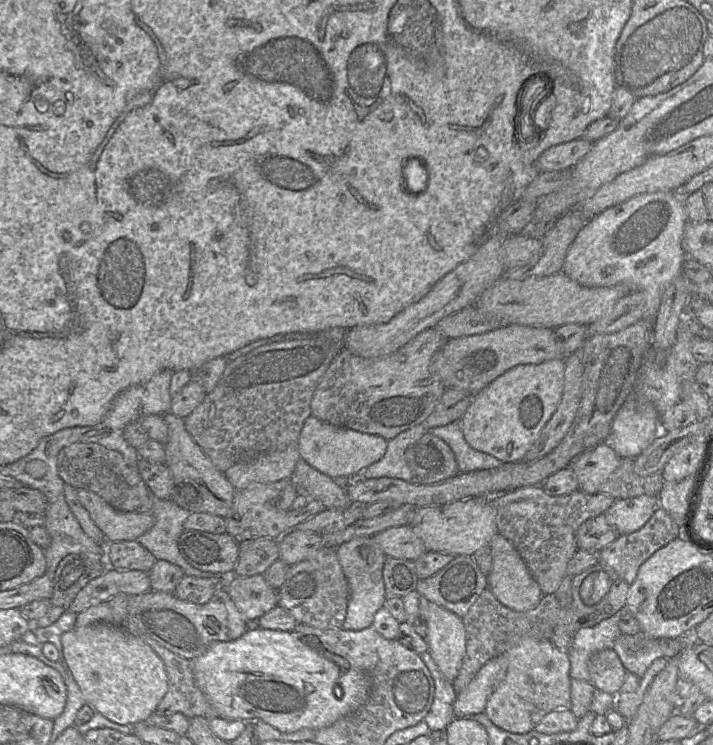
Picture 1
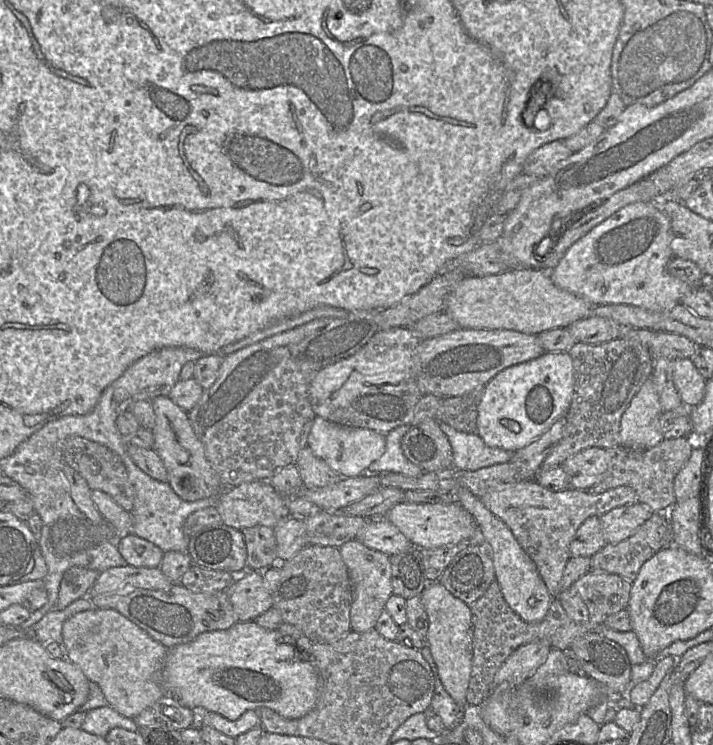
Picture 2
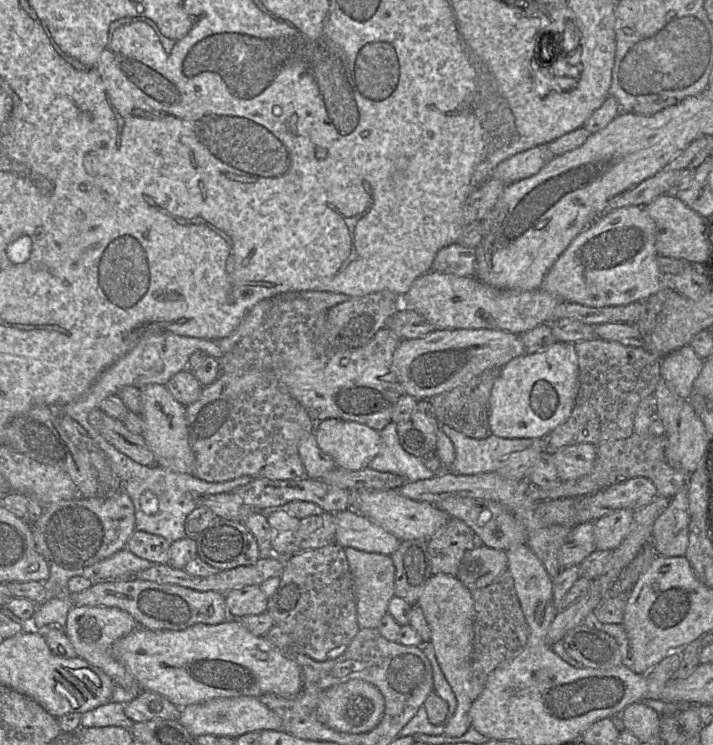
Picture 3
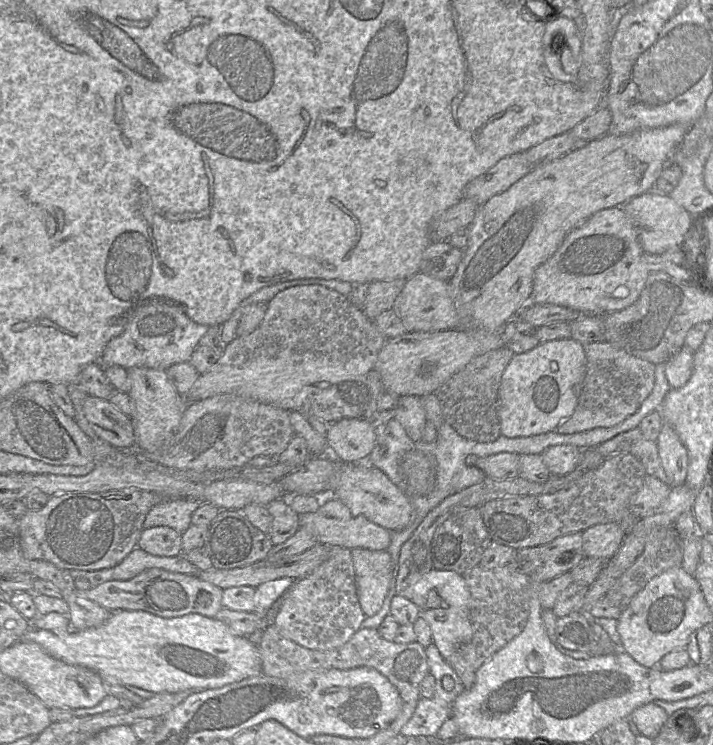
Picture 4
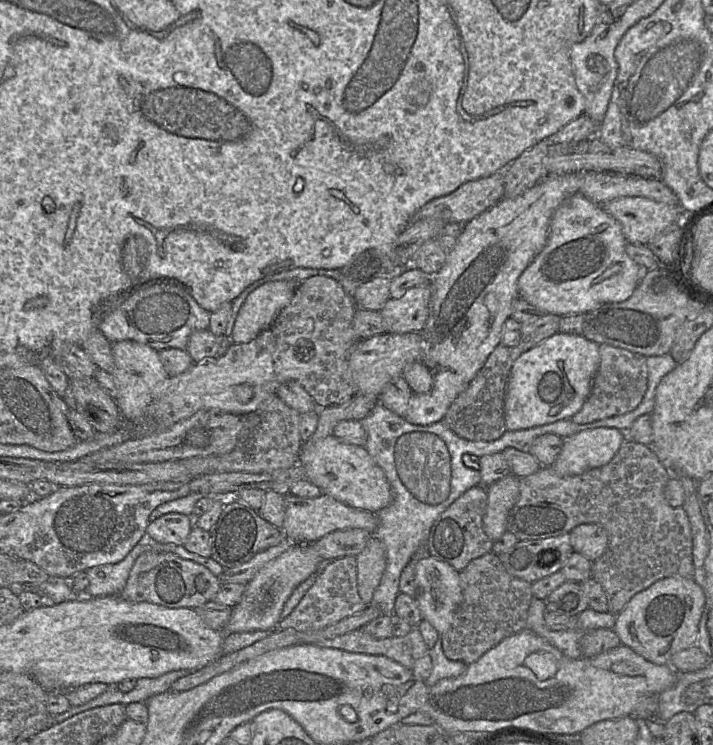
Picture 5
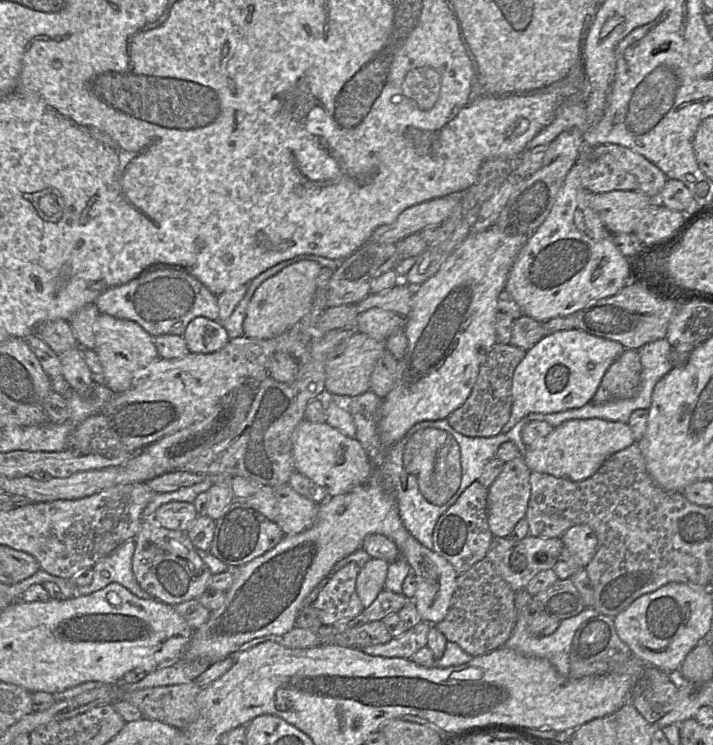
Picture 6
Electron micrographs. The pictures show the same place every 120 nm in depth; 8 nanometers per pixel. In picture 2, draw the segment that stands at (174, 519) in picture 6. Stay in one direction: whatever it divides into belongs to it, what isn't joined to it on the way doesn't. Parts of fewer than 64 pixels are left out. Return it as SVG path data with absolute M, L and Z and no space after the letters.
M132 532L126 536L119 536L115 543L129 566L156 568L164 556L164 552L158 546Z

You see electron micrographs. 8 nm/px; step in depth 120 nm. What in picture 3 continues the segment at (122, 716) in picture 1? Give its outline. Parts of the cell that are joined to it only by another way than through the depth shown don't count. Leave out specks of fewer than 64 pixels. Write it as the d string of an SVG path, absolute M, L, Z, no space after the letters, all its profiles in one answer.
M73 605L67 616L65 633L75 649L77 657L100 668L114 681L115 685L128 690L130 693L139 695L143 689L112 653L114 643L138 627L140 626L131 615L122 609Z

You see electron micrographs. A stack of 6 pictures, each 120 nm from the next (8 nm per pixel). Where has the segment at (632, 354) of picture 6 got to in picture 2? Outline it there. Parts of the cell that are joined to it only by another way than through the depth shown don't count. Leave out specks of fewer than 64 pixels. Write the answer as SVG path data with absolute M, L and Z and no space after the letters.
M616 338L600 344L576 342L569 351L573 365L573 396L565 415L562 437L541 469L561 467L574 454L592 447L620 445L620 421L634 395L652 375L651 353L637 340Z

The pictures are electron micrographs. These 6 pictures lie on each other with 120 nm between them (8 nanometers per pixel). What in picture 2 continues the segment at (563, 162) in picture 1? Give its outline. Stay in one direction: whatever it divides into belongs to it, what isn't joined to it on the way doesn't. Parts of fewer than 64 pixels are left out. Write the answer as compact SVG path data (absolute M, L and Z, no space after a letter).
M555 140L544 144L528 155L523 164L522 173L543 177L558 162L566 159L572 153L563 140Z

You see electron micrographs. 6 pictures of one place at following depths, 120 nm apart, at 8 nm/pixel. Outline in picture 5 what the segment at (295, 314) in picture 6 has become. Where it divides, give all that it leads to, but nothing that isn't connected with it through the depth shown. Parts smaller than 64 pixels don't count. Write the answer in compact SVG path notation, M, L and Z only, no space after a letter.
M268 281L252 291L241 306L230 337L231 343L247 343L274 322L286 307L299 283Z

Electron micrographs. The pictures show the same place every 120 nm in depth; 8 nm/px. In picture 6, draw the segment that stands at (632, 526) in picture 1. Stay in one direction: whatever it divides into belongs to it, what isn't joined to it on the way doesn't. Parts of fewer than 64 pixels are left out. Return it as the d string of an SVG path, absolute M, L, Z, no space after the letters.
M586 524L570 527L560 538L564 547L581 567L586 567L596 553L597 536L593 529Z

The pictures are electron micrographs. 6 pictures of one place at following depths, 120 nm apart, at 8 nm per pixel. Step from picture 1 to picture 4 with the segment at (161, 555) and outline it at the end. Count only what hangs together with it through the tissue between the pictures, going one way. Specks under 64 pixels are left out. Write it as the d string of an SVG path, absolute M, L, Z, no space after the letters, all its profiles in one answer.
M166 498L151 508L145 518L143 528L168 526L183 534L191 524L192 514L199 506L200 502L196 500Z

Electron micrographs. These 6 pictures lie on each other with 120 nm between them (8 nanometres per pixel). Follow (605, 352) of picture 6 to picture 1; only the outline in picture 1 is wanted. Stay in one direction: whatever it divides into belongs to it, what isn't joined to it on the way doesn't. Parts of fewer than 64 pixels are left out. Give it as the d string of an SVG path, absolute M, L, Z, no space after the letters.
M564 358L515 366L480 391L459 420L465 441L503 463L523 461L561 400Z

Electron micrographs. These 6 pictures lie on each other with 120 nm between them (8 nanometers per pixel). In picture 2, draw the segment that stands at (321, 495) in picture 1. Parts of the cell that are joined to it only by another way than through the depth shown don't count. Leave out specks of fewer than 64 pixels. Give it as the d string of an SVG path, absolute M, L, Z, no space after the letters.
M306 445L295 462L302 485L306 488L322 488L337 483L340 476L322 459L316 457Z

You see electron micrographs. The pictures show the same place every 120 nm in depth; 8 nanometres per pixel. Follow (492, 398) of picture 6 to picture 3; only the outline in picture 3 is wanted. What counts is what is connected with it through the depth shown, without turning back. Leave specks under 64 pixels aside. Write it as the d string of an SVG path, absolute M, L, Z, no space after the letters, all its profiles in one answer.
M501 367L489 368L468 383L431 398L430 401L439 423L449 425L456 431L471 438L485 439L491 436L492 433L488 423L489 399L493 384L500 371Z

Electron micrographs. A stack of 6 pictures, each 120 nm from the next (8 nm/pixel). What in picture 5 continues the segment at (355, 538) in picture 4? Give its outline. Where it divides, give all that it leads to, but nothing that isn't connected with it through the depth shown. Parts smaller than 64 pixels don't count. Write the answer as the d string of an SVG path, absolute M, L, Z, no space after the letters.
M290 493L283 496L285 518L281 530L292 543L311 544L331 532L347 529L362 529L374 535L377 529L376 514L348 506L326 493L317 498L300 498Z

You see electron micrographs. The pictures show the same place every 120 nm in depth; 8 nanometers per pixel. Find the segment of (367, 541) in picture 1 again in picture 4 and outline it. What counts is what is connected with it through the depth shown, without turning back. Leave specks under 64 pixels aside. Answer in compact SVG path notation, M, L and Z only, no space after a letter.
M351 549L357 596L366 617L382 607L393 578L393 562L387 550Z

